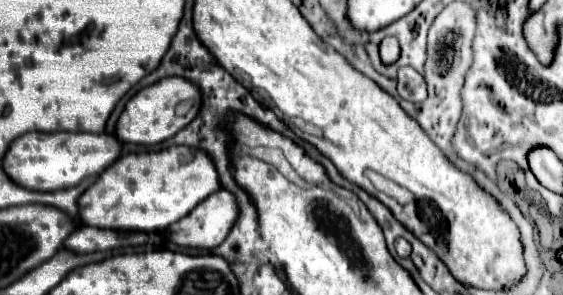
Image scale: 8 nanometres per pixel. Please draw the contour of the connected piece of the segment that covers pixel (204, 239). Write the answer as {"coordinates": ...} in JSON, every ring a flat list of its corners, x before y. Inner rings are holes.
{"coordinates":[[220,189,212,197,202,201,192,213,188,213,188,217,182,217,180,221,176,221,176,225,168,227,164,231,164,237,166,237,166,241,172,241,172,243,184,245,184,247,214,249,214,247,218,247,228,237,228,233,236,225,236,219,238,219,236,197,228,189]]}

